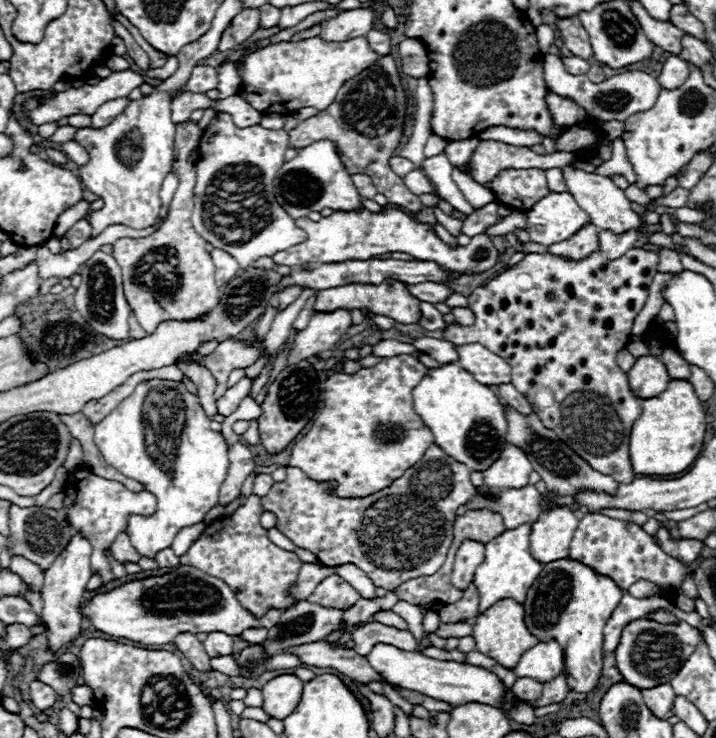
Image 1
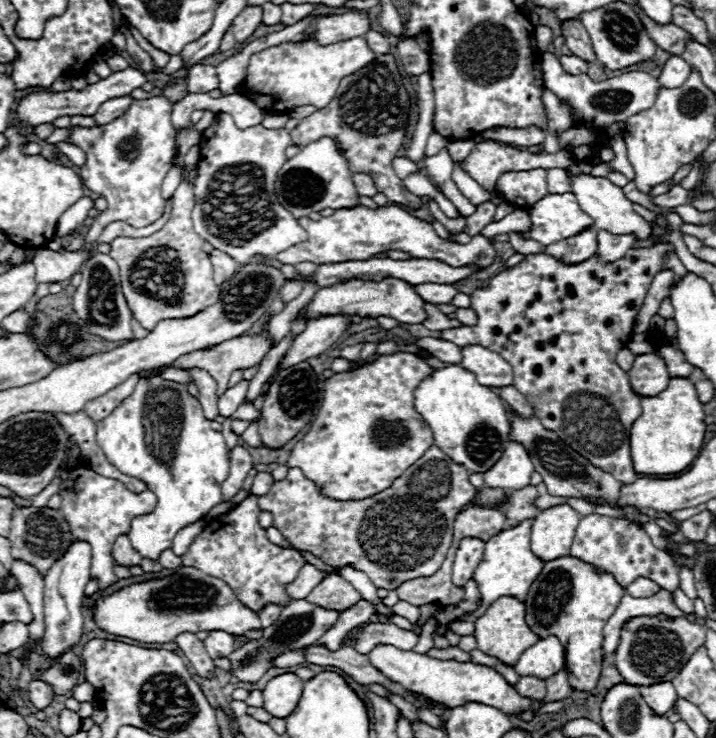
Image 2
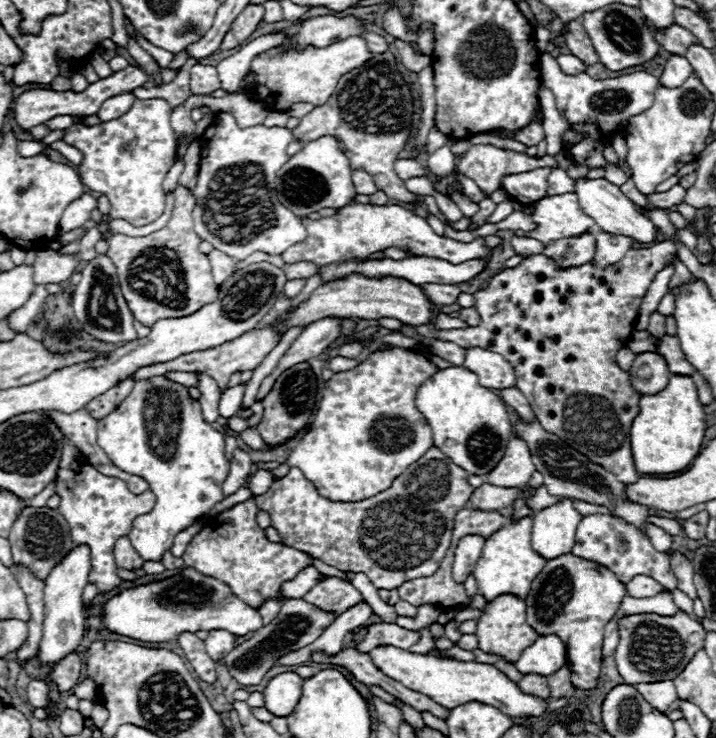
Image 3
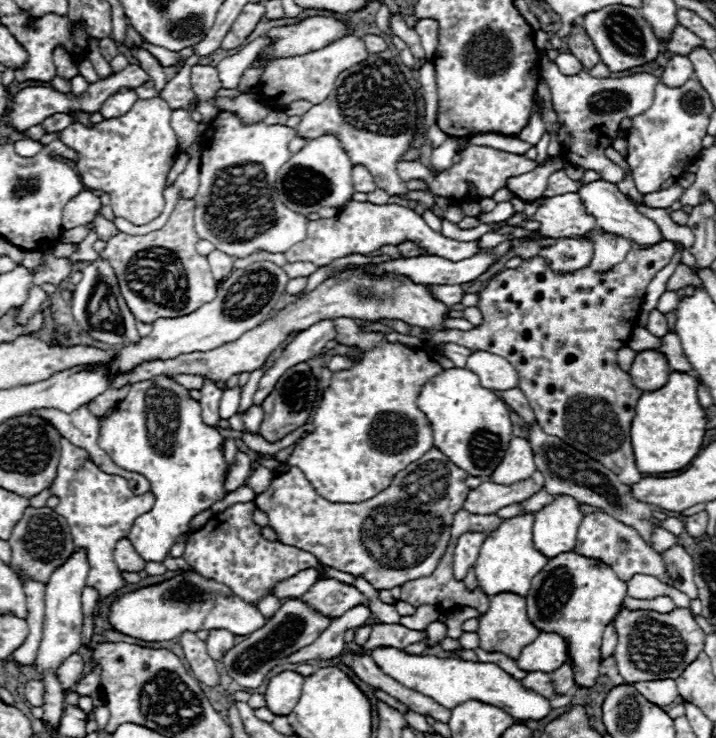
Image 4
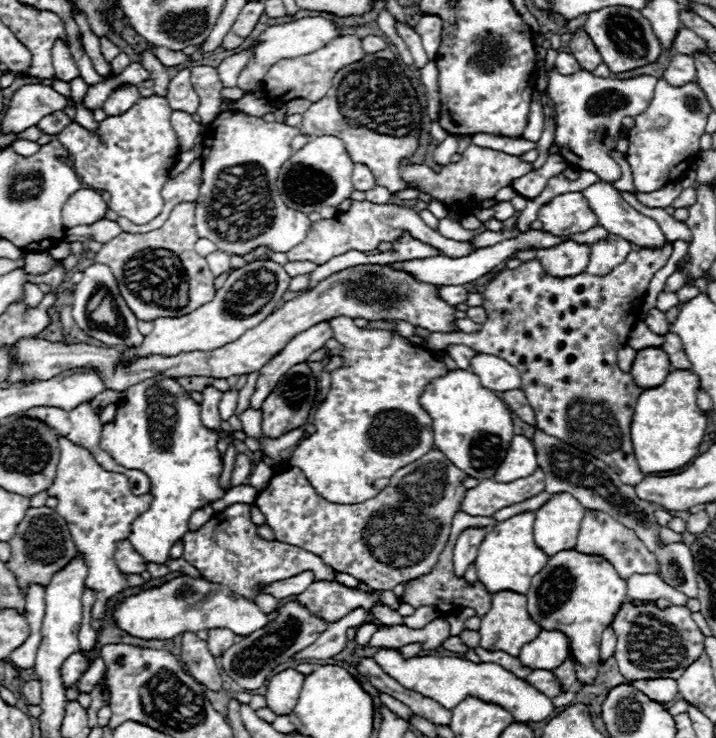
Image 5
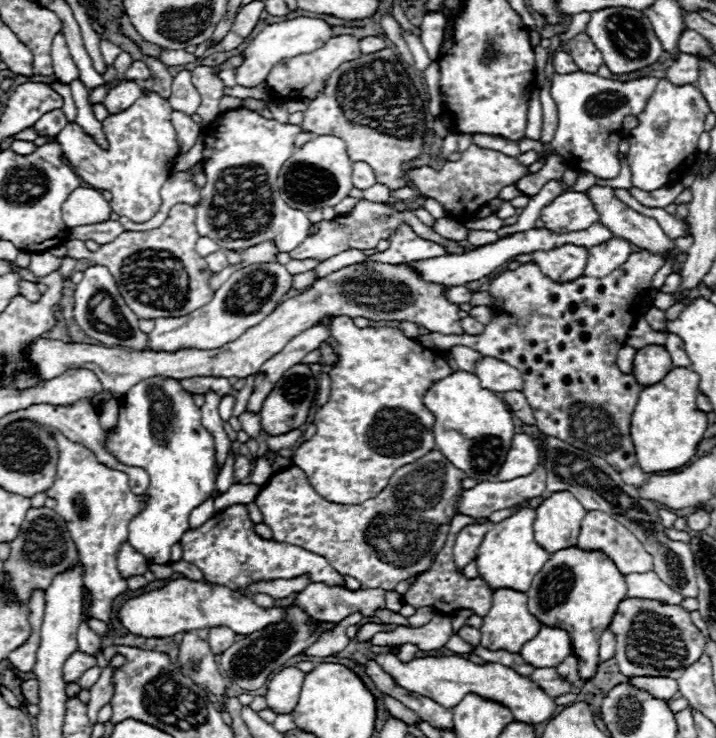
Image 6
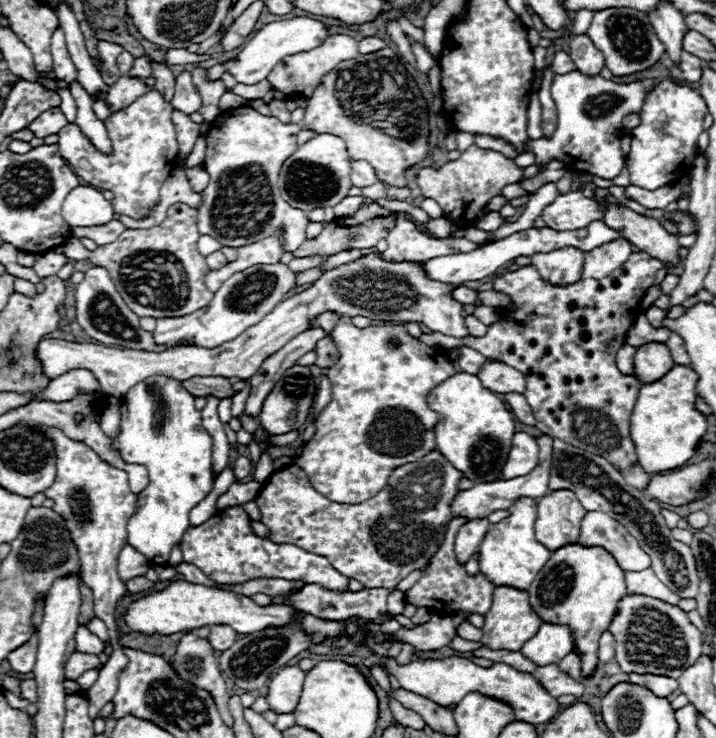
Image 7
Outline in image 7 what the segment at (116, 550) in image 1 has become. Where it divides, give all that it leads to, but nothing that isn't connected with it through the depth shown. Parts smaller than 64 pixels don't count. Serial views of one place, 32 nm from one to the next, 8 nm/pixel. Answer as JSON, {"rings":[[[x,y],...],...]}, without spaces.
{"rings":[[[124,546],[118,557],[118,574],[122,581],[127,582],[134,576],[144,576],[150,568],[150,562],[144,554],[140,554],[134,546]]]}

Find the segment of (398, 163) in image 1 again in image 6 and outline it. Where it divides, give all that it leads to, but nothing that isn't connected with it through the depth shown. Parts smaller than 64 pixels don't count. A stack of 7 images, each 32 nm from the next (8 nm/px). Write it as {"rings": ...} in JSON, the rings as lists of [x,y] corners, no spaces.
{"rings":[[[472,144],[468,150],[462,152],[460,160],[446,162],[440,170],[434,170],[430,166],[414,168],[408,172],[408,178],[412,178],[412,182],[418,186],[422,196],[434,198],[436,202],[440,202],[452,220],[464,224],[470,218],[474,218],[478,210],[488,204],[488,200],[496,198],[504,186],[518,182],[526,174],[526,170],[528,168],[518,164],[516,158],[512,156]]]}

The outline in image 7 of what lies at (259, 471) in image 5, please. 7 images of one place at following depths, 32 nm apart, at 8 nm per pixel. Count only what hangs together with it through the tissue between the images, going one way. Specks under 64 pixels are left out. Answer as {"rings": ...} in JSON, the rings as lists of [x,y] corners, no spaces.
{"rings":[[[266,450],[266,452],[262,452],[262,456],[260,456],[260,460],[258,460],[256,468],[254,468],[254,480],[264,482],[272,472],[274,472],[274,468],[272,468],[272,458],[270,458],[270,454],[268,454],[268,450]]]}

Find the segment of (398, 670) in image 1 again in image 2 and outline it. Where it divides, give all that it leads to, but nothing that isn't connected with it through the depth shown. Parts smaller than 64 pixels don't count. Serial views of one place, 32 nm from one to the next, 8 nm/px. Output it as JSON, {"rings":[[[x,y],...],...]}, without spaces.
{"rings":[[[388,644],[376,646],[368,654],[368,658],[370,658],[372,666],[376,666],[392,682],[400,682],[406,690],[424,694],[430,700],[434,700],[438,704],[444,704],[448,708],[454,708],[454,706],[466,704],[466,702],[480,702],[480,704],[494,706],[494,708],[502,710],[508,716],[514,716],[514,714],[520,714],[520,712],[528,712],[528,710],[532,714],[538,714],[540,708],[542,708],[542,702],[520,696],[516,692],[516,688],[512,684],[508,684],[504,680],[504,676],[498,674],[490,666],[480,666],[480,664],[474,664],[474,662],[438,660],[438,658],[430,658],[426,654],[400,650],[400,648],[388,646]]]}

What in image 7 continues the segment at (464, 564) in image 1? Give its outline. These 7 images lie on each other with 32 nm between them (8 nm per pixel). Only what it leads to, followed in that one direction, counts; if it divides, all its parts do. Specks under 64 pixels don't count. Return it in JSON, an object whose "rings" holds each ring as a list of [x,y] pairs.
{"rings":[[[474,518],[474,520],[468,520],[458,530],[454,552],[456,552],[456,556],[458,556],[460,562],[468,562],[468,558],[476,552],[476,548],[482,542],[482,538],[486,536],[488,528],[490,528],[488,518]]]}

